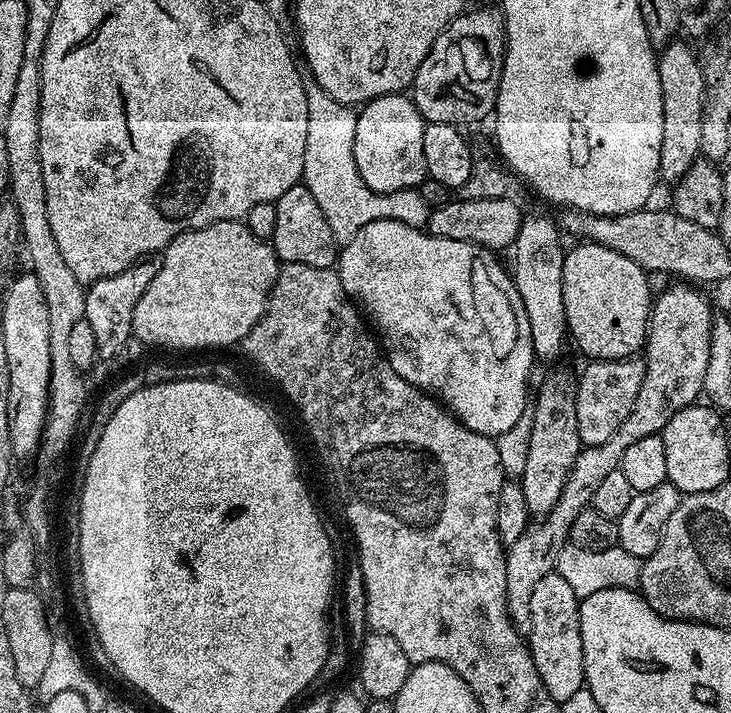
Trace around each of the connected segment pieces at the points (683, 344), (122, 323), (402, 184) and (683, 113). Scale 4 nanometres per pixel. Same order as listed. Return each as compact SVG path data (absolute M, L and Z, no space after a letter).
M688 282L673 284L676 284L673 288L665 287L653 299L652 313L648 319L648 338L642 349L642 386L638 389L638 398L634 398L634 406L630 406L630 414L626 414L626 422L622 422L622 426L618 426L618 430L614 430L614 434L610 434L606 442L598 446L581 447L562 486L558 502L554 502L547 516L537 523L540 524L537 528L536 525L528 527L522 538L507 545L504 558L506 610L517 629L526 630L530 626L530 601L534 586L538 586L538 581L546 578L546 574L556 571L558 554L569 543L568 534L574 518L591 505L594 490L598 490L599 484L606 479L606 474L619 468L622 454L626 454L633 442L661 435L666 422L670 422L670 418L674 418L678 410L688 408L701 399L712 345L714 311L708 305L707 298L700 293L703 291L699 287Z
M159 255L142 256L126 270L122 270L122 274L114 274L110 278L102 278L87 285L84 294L86 298L84 319L88 320L90 327L94 329L94 342L98 342L96 355L101 361L114 359L127 346L128 340L133 339L134 306L138 306L138 298L146 294L146 286L154 282L154 274L158 274L159 269Z
M393 94L379 96L368 101L356 112L356 125L354 126L354 162L358 166L358 174L370 190L390 194L407 188L419 189L426 179L426 154L422 154L422 134L426 121L424 115L416 109L411 95Z
M677 38L665 44L658 56L662 82L662 150L660 180L675 182L690 170L700 156L702 146L702 114L704 113L704 79L698 56Z

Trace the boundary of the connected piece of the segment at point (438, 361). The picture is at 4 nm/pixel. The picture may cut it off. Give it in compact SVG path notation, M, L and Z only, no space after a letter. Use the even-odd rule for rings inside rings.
M379 220L362 226L362 230L354 234L350 243L343 245L338 252L338 271L342 278L342 286L348 297L359 305L363 315L370 321L371 327L378 333L379 343L382 345L382 351L387 356L390 366L394 366L394 370L402 378L406 378L406 382L427 392L433 400L447 408L460 423L465 424L470 430L493 438L506 434L506 430L510 430L510 426L514 426L514 422L522 418L530 400L528 375L532 372L532 364L534 365L532 341L527 335L522 334L522 309L516 295L516 285L506 271L505 265L503 268L496 260L499 260L497 253L488 248L470 242L458 242L454 238L438 238L429 234L427 230L406 226L400 220Z

